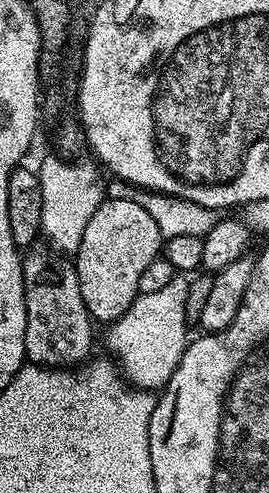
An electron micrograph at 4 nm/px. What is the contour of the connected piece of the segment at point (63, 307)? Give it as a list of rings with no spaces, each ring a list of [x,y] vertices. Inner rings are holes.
[[[47,254],[23,258],[25,288],[26,361],[48,368],[75,368],[92,357],[91,326],[93,319],[81,296],[78,274],[70,261],[55,262]]]

